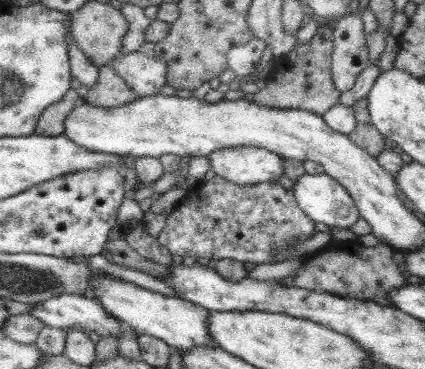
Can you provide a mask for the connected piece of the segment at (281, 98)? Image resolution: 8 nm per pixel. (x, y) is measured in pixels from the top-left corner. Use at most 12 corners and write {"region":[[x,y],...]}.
{"region":[[333,25],[275,58],[253,103],[320,116],[339,104]]}

